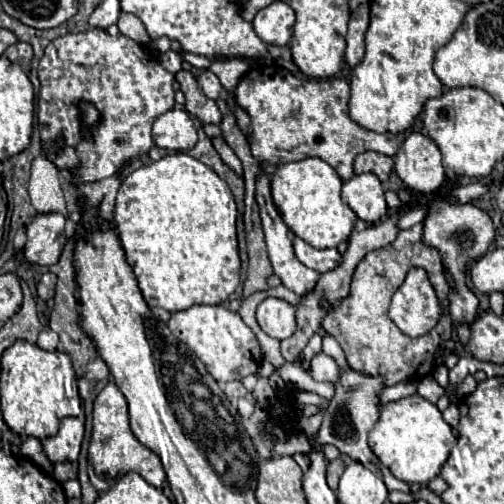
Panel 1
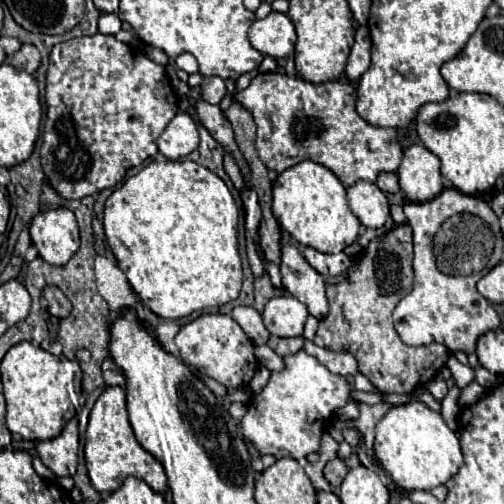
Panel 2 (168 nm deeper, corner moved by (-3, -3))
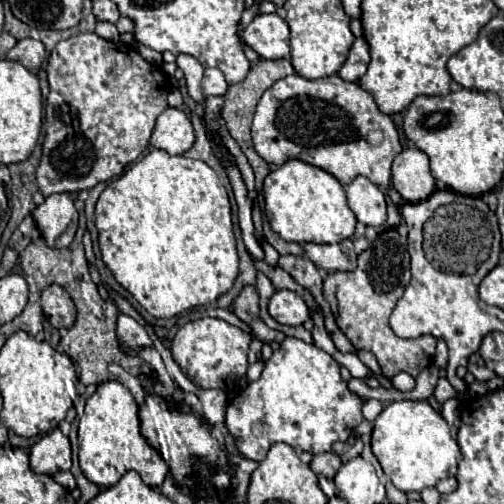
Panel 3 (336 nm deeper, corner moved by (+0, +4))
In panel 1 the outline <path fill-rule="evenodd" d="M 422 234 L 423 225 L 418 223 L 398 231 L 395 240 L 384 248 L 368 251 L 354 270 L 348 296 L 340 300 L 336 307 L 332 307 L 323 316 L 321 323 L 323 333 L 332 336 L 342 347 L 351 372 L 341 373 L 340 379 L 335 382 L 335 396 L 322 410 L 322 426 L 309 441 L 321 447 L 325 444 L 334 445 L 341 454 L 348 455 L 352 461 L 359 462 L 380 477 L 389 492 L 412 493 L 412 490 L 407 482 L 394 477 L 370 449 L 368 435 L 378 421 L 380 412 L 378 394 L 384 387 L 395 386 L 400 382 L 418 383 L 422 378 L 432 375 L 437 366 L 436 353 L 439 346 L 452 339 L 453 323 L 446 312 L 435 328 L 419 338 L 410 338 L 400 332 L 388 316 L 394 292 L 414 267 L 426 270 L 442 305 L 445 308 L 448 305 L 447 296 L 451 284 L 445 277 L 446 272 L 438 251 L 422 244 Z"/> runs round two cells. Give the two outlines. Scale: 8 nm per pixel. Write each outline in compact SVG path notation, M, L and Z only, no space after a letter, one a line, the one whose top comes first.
M421 223L406 230L398 231L395 240L384 248L368 251L356 266L348 296L332 307L323 316L321 329L337 340L347 358L351 370L365 376L381 376L385 387L395 386L400 382L418 383L422 378L433 374L437 366L436 353L439 346L452 339L453 323L444 313L436 327L419 338L410 338L400 332L398 326L390 320L388 309L394 292L404 282L408 271L422 267L428 273L431 283L442 305L448 305L447 296L450 283L445 277L441 258L434 248L422 244L423 225Z
M354 370L341 373L340 379L335 382L335 396L332 397L327 407L322 410L322 426L320 426L320 430L316 434L309 438L309 441L321 447L325 444L334 445L341 454L348 455L352 458L352 461L359 462L359 464L364 465L365 468L380 477L389 492L412 493L407 482L394 477L390 470L378 460L368 443L370 429L374 427L379 417L380 401L378 394L384 387L384 380L381 376L365 376L365 374L359 374Z

